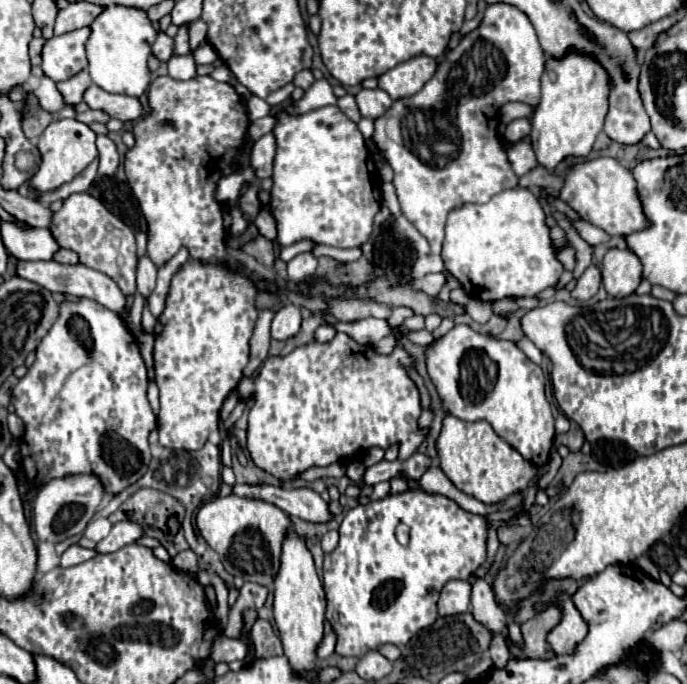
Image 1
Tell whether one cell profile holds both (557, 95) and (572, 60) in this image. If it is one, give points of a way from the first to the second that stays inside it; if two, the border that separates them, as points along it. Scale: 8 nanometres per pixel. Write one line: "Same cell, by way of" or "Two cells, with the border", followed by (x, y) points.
Same cell, by way of (565, 79)

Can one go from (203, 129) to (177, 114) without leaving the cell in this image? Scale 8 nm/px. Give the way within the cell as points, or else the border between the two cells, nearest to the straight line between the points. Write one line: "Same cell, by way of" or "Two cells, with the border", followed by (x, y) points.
Same cell, by way of (193, 119)

